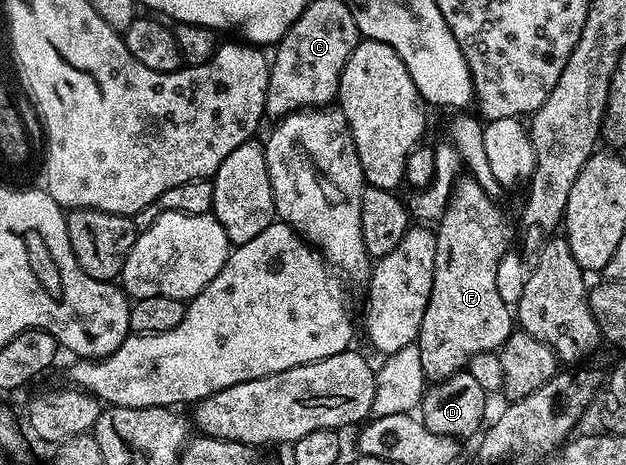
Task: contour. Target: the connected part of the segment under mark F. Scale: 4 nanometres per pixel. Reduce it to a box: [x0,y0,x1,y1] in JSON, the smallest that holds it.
[415,179,515,383]

